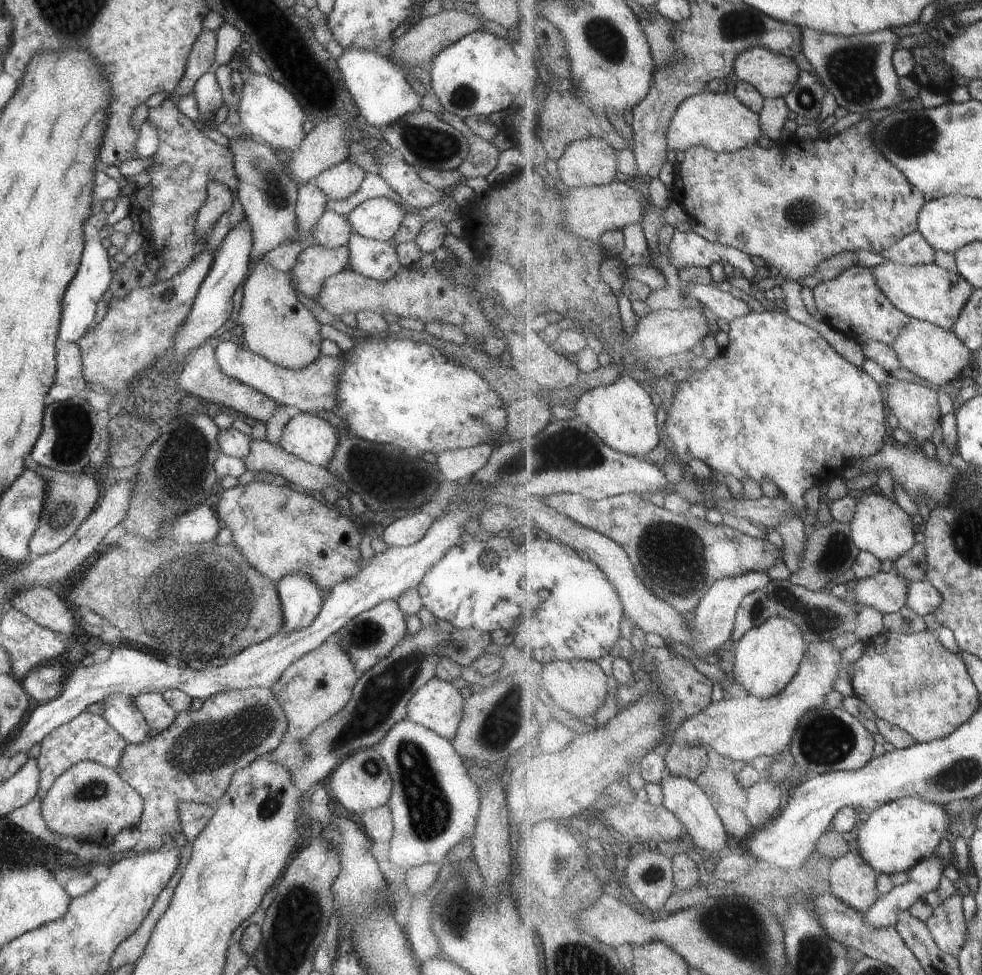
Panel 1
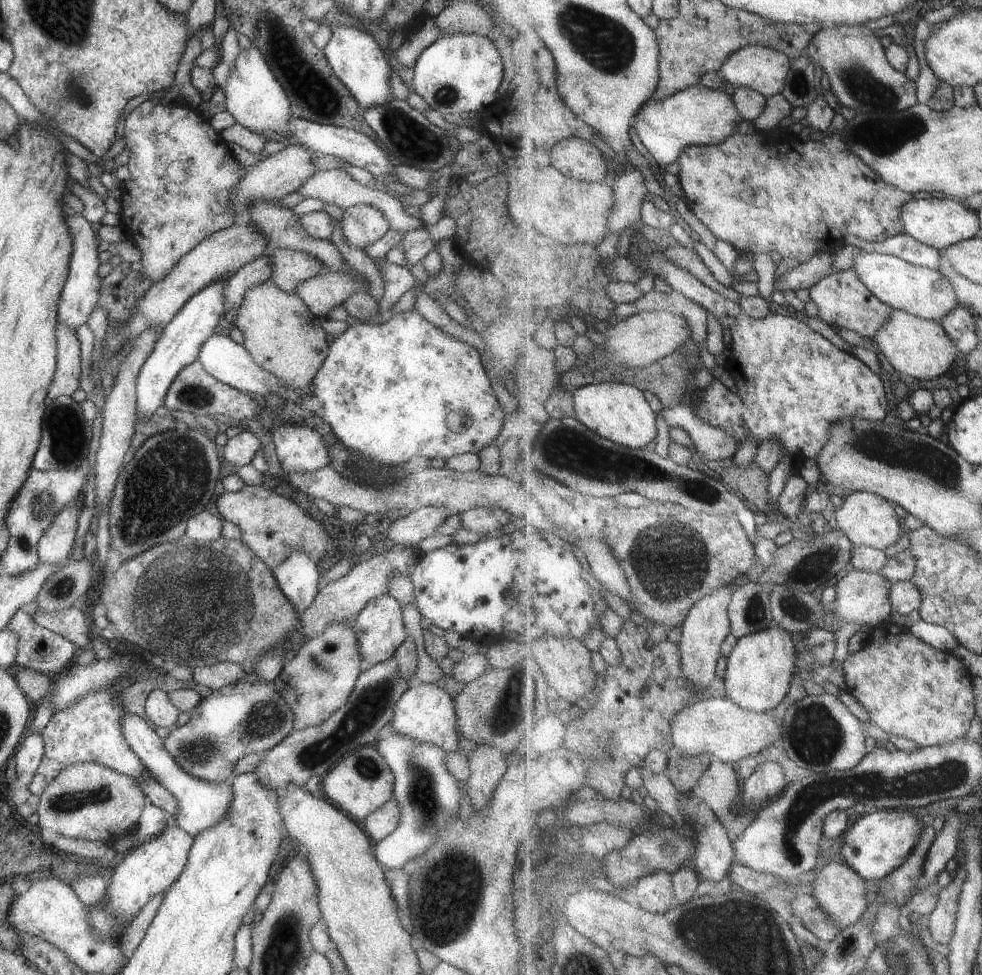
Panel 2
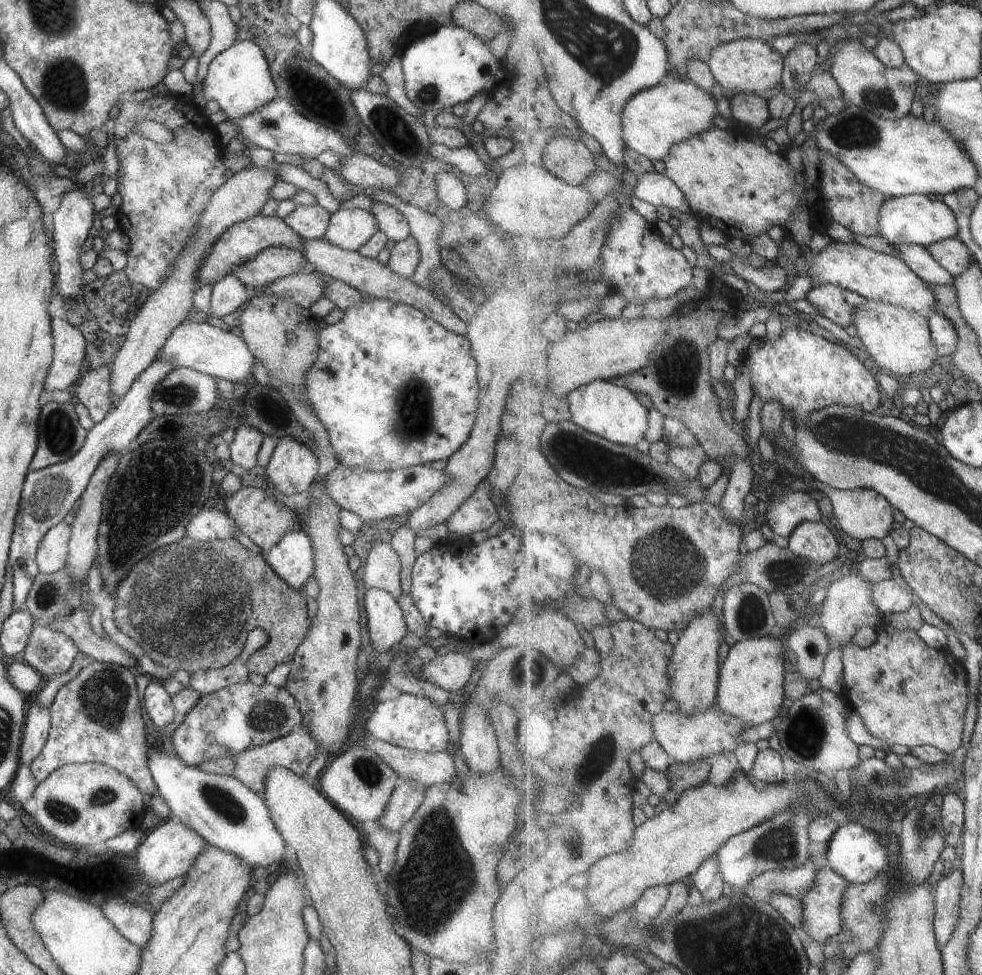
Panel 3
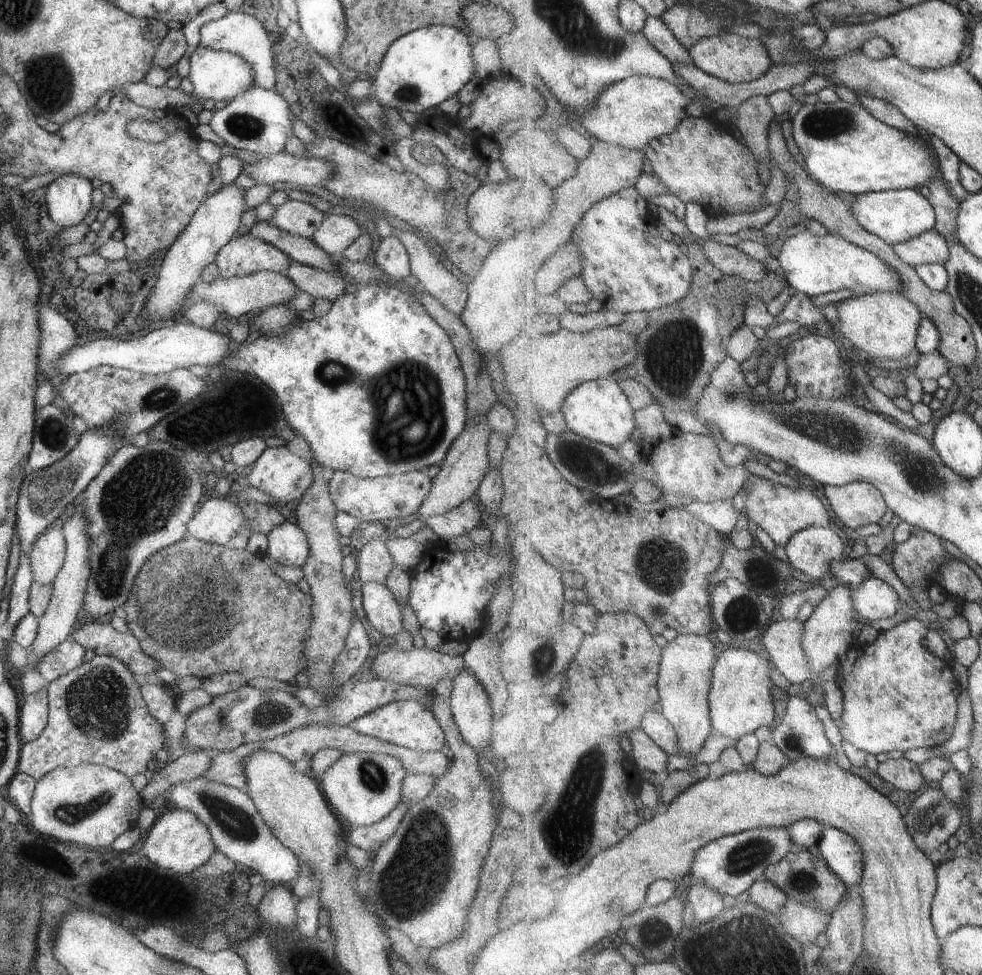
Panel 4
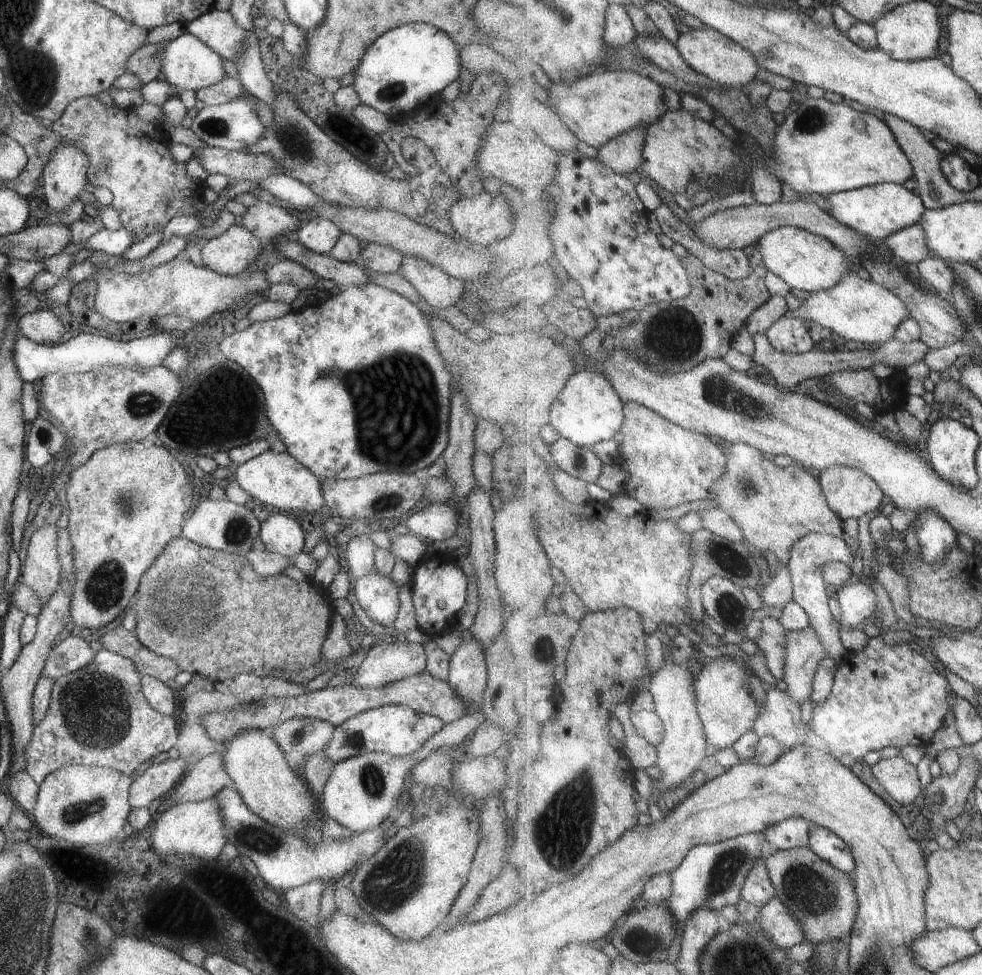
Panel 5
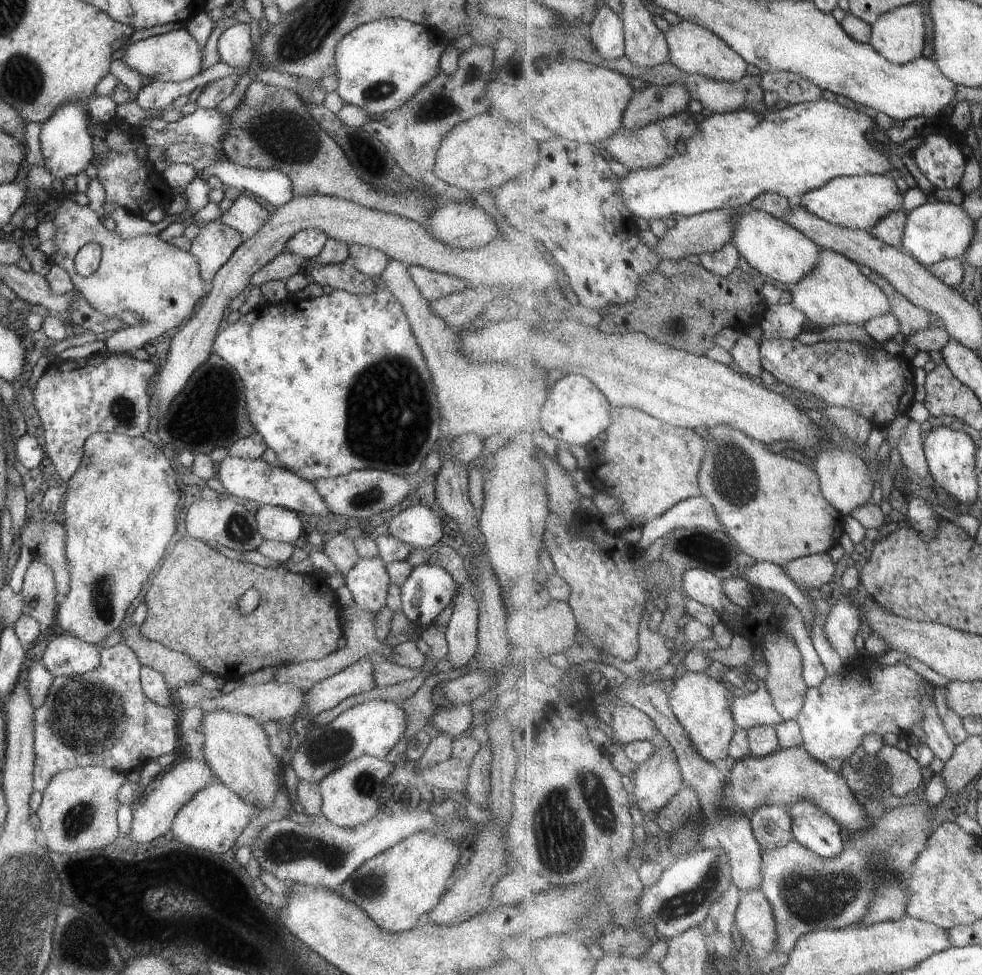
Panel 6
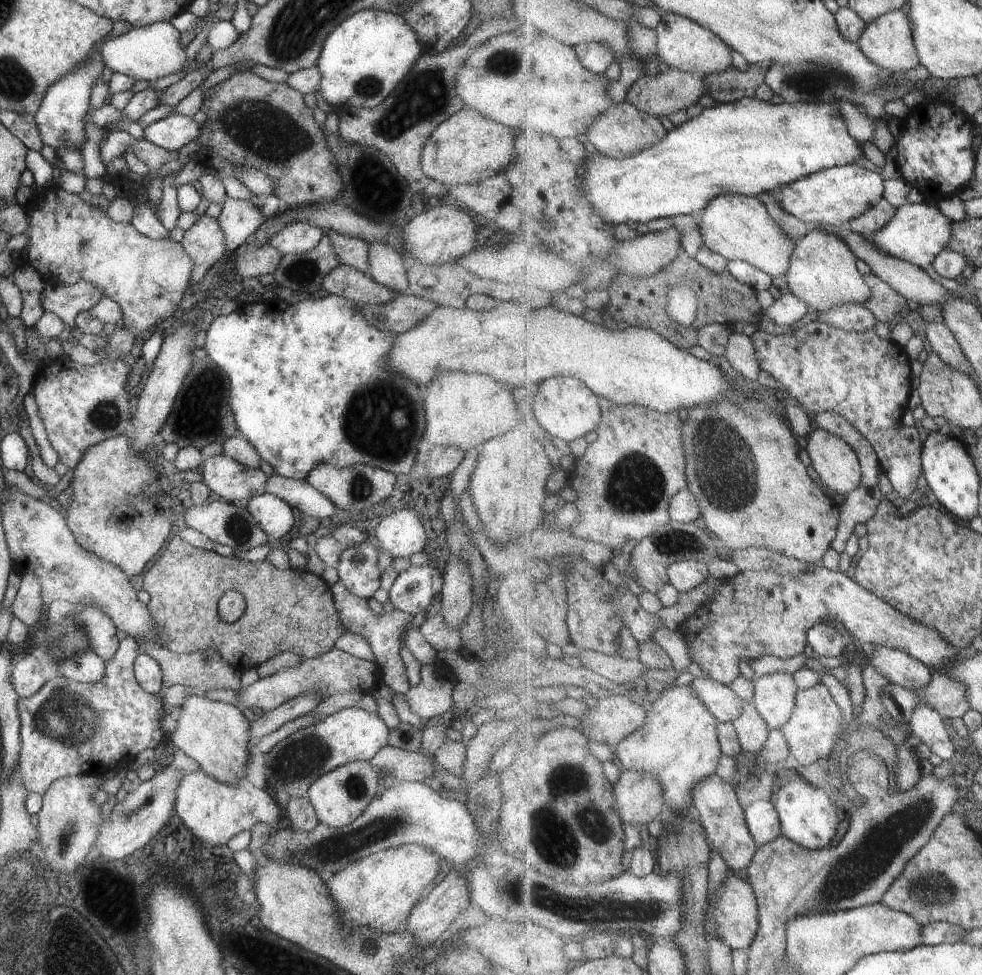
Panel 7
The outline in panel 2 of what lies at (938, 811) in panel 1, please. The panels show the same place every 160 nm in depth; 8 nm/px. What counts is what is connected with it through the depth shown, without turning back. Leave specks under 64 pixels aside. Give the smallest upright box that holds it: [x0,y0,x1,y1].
[824,809,926,883]

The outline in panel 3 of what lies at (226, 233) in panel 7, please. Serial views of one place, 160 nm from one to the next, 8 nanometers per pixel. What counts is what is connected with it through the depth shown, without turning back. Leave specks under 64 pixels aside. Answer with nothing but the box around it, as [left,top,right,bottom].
[283,204,329,240]

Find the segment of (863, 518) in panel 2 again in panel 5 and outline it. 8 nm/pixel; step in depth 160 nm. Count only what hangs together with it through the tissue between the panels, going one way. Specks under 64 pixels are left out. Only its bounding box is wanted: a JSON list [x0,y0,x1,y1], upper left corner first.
[818,466,883,521]

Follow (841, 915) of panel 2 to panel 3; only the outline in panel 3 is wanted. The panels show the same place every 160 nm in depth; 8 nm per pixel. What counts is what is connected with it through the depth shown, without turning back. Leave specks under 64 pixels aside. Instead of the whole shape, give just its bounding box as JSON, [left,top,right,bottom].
[801,867,850,946]

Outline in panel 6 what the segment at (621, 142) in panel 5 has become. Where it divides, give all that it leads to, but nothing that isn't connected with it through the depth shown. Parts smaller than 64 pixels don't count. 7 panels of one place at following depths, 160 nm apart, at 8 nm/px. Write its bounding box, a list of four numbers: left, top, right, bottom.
[622,84,692,130]

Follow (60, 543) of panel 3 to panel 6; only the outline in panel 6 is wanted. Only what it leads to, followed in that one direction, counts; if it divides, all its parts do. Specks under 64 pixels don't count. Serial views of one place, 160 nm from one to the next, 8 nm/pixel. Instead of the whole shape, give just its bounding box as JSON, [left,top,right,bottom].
[20,559,57,633]

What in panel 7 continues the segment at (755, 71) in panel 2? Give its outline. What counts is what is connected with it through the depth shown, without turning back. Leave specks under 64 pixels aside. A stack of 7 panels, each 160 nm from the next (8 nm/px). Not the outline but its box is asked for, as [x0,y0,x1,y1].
[655,12,733,77]

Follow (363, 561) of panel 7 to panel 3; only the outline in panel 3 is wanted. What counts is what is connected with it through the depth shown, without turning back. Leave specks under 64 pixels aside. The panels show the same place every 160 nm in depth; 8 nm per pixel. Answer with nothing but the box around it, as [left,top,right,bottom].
[363,588,408,653]

